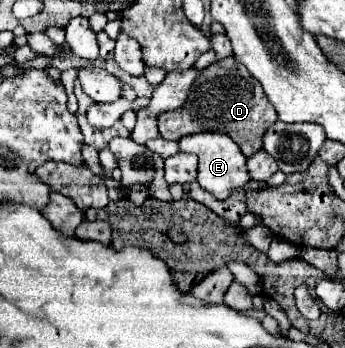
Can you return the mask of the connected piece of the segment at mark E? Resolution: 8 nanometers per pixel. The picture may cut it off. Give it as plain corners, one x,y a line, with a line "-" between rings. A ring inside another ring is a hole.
194,133
194,135
182,137
178,141
178,147
182,153
194,153
198,157
198,183
202,189
206,189
220,201
228,199
234,189
238,189
250,181
250,175
246,171
246,157
240,153
236,143
228,135

